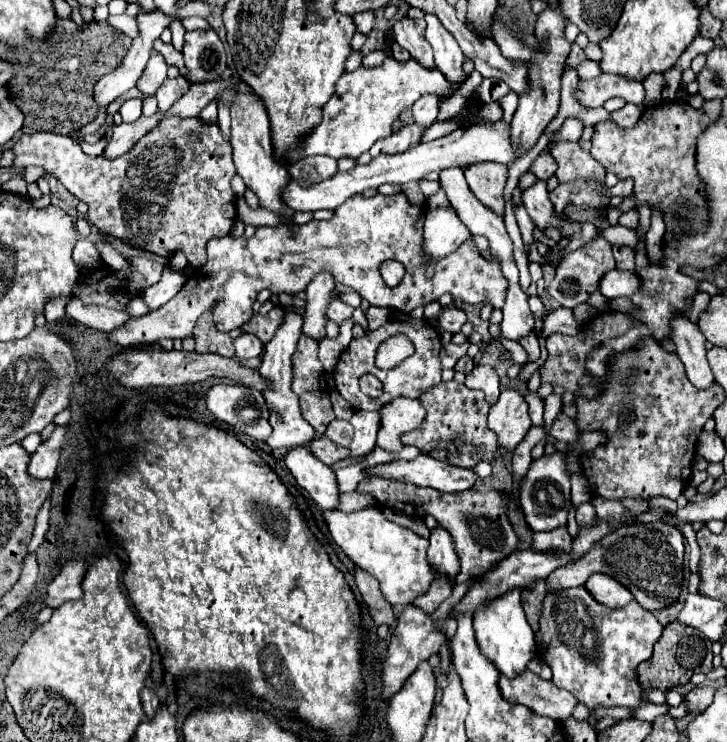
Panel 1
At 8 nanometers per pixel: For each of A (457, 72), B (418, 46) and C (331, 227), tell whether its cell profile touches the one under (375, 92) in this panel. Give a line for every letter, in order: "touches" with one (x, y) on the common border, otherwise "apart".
A: touches (445, 76)
B: touches (421, 65)
C: apart

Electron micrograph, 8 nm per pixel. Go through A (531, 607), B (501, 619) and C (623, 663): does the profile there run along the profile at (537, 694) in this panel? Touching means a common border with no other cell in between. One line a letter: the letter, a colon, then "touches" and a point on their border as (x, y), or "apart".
A: apart
B: touches (513, 677)
C: touches (565, 690)

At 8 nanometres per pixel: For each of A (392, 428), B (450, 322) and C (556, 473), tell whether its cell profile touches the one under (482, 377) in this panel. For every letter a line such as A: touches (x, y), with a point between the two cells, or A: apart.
A: apart
B: apart
C: apart

